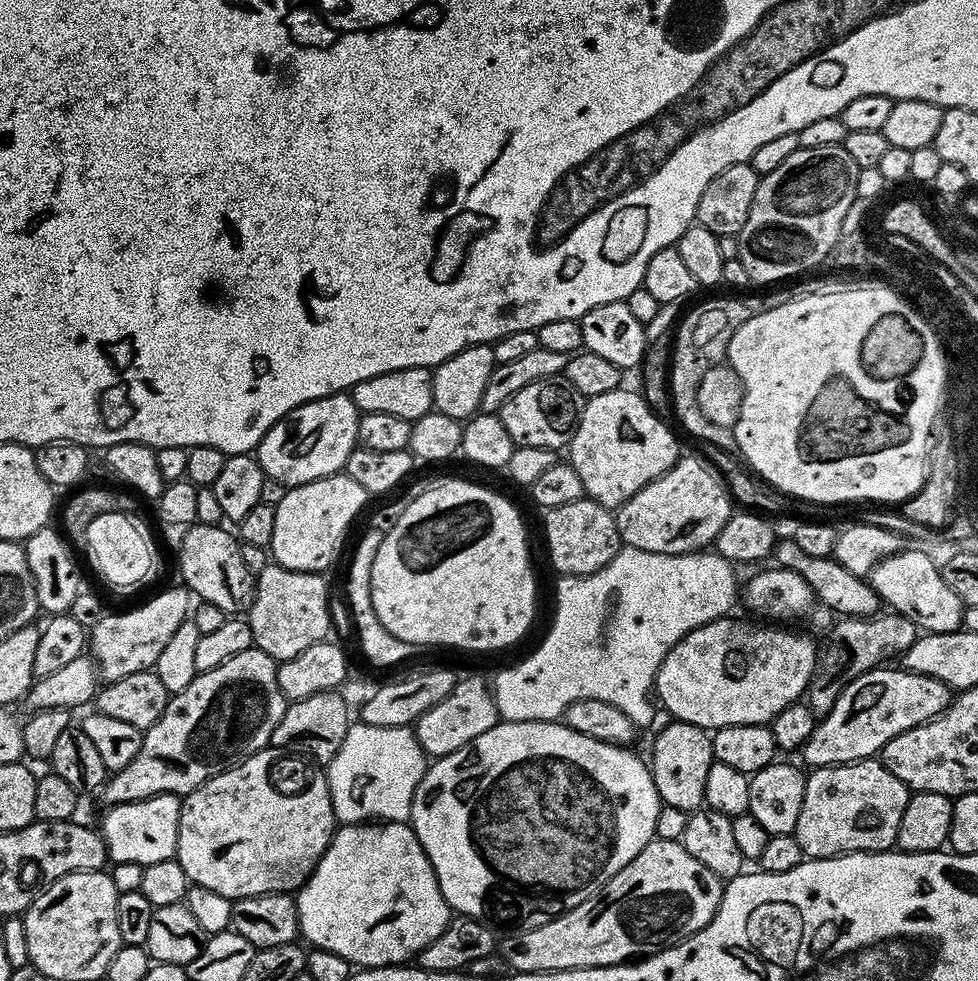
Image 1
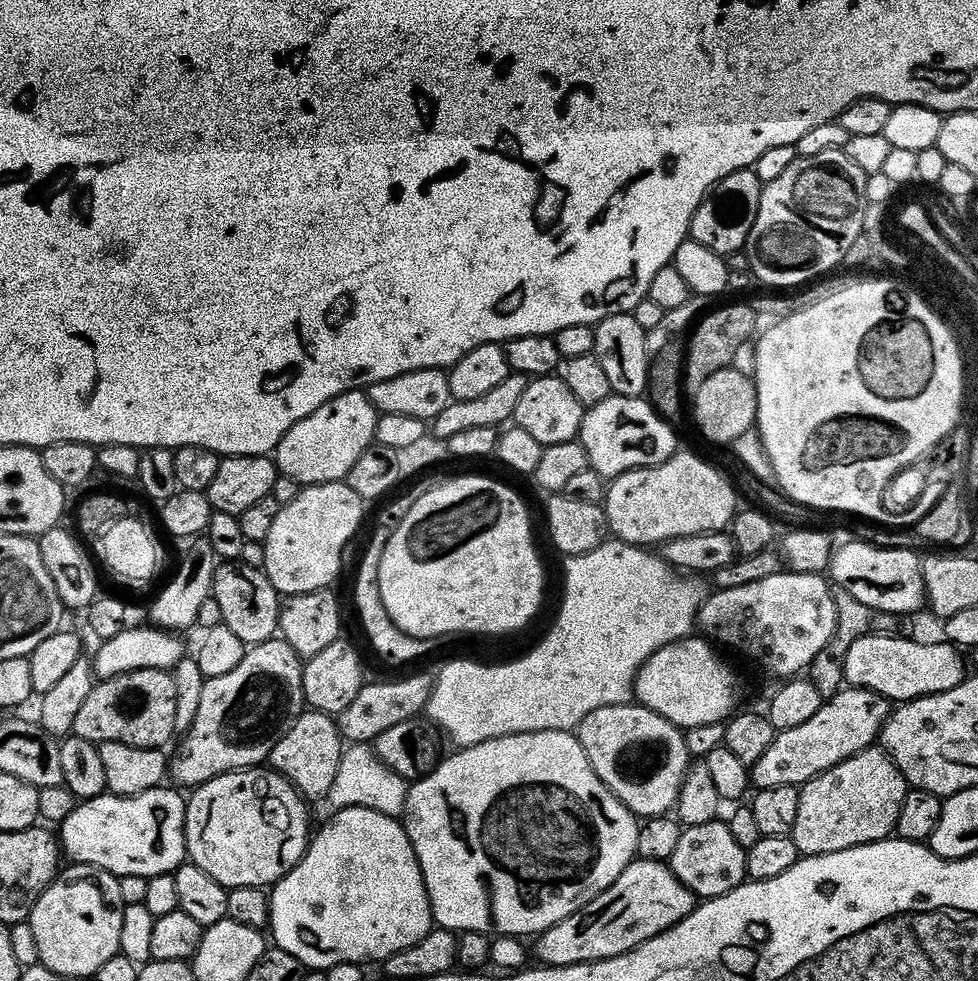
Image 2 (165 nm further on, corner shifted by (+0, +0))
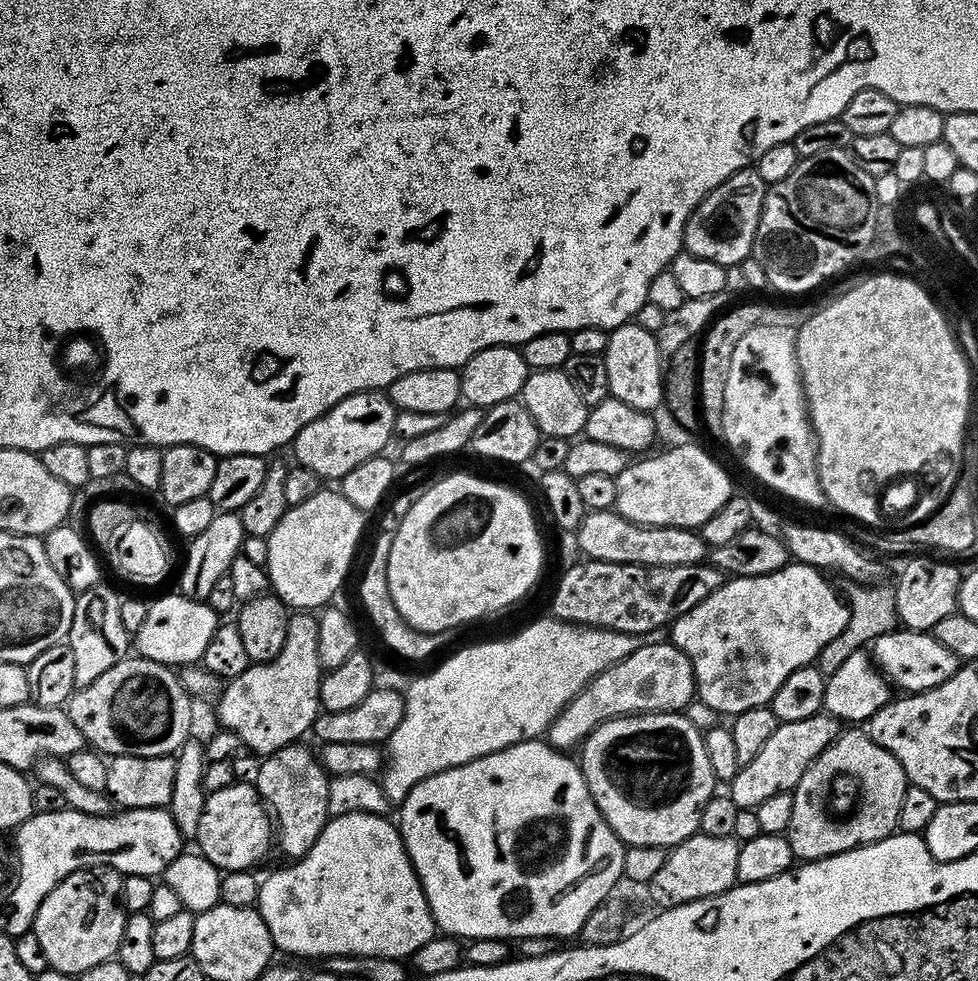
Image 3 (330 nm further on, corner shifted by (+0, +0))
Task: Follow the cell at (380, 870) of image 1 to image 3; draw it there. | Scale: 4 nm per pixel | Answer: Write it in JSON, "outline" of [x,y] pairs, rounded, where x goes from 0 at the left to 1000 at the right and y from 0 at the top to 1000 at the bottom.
{"outline":[[[373,828],[336,835],[325,858],[296,885],[286,885],[266,898],[264,929],[283,967],[299,975],[390,975],[413,979],[447,953],[446,937],[438,923],[425,884],[417,874],[408,843],[393,832]]]}

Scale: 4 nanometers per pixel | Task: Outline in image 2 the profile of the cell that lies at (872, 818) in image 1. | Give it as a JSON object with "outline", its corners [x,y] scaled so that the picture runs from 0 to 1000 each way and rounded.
{"outline":[[[896,760],[881,764],[877,769],[849,781],[849,785],[817,800],[816,830],[812,833],[812,842],[808,849],[812,862],[816,862],[819,874],[839,873],[911,853],[918,826],[922,826],[922,813],[928,808],[929,802],[907,767]]]}

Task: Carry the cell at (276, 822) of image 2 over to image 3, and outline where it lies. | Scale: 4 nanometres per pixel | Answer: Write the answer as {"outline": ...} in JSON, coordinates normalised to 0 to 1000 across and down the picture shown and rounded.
{"outline":[[[249,798],[233,799],[210,810],[207,838],[202,838],[202,850],[198,853],[199,859],[204,859],[204,872],[215,875],[215,879],[219,879],[219,883],[229,889],[261,886],[261,881],[280,860],[280,837],[266,808],[257,798]]]}

